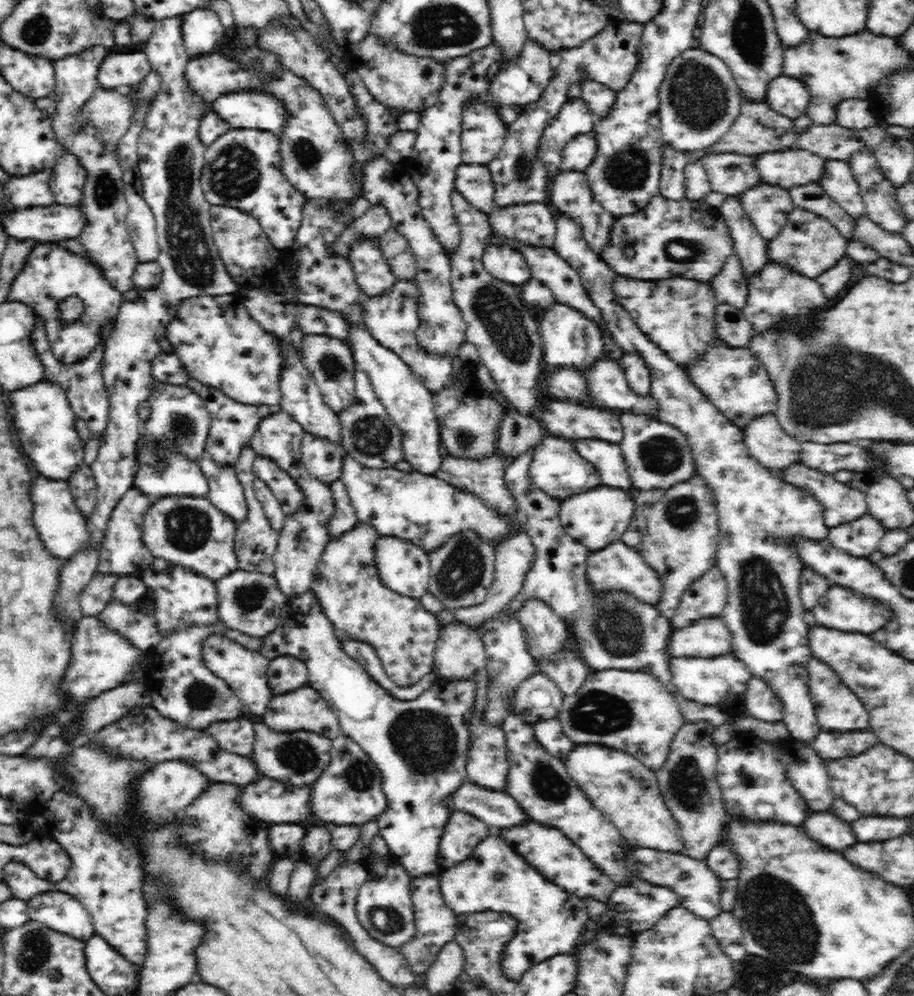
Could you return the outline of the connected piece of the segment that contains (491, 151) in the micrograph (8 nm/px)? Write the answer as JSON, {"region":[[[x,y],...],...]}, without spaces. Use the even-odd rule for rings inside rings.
{"region":[[[472,99],[463,106],[461,159],[464,164],[484,165],[502,152],[507,123],[485,99]]]}

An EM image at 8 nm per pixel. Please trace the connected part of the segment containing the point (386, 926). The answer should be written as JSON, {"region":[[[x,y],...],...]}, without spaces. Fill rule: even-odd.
{"region":[[[393,853],[383,857],[379,863],[371,863],[369,855],[363,863],[369,874],[357,896],[356,911],[362,926],[368,930],[372,938],[396,948],[404,947],[416,938],[416,910],[412,901],[413,877],[407,873]]]}

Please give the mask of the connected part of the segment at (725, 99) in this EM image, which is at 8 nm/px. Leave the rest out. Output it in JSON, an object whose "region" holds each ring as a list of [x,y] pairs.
{"region":[[[700,47],[683,50],[670,60],[670,64],[666,64],[656,99],[658,99],[657,115],[663,146],[686,155],[696,156],[702,156],[702,153],[710,151],[713,144],[730,130],[732,123],[740,116],[741,106],[748,101],[734,80],[729,66],[715,54]]]}

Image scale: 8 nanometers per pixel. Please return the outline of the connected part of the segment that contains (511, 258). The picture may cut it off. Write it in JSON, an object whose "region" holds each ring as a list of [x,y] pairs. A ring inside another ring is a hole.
{"region":[[[487,246],[481,261],[492,276],[506,283],[524,284],[532,278],[522,256],[518,256],[512,248]]]}

